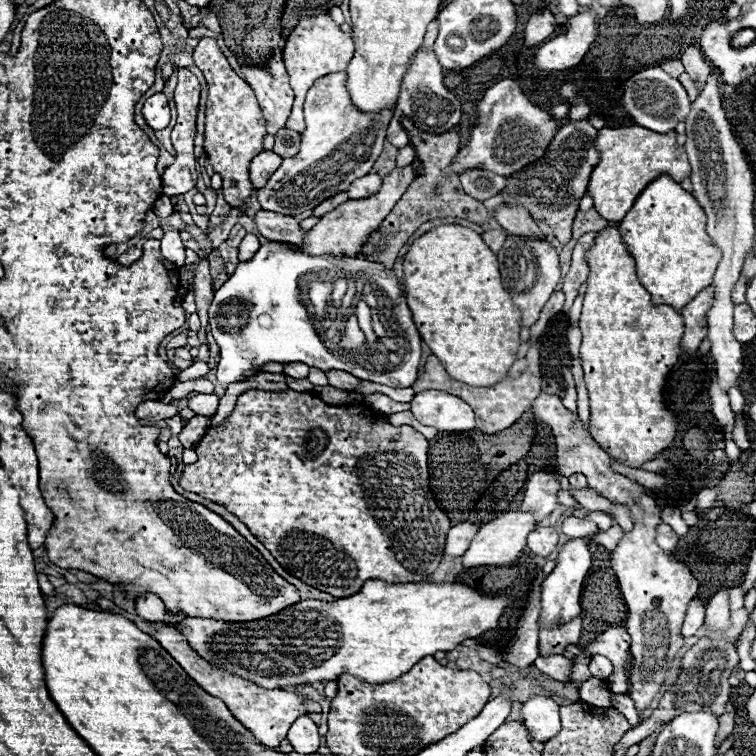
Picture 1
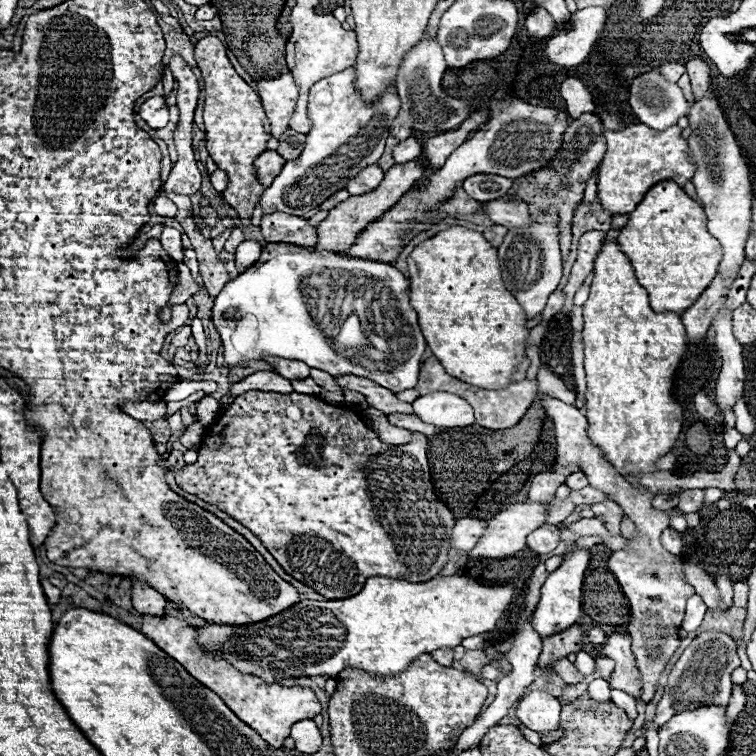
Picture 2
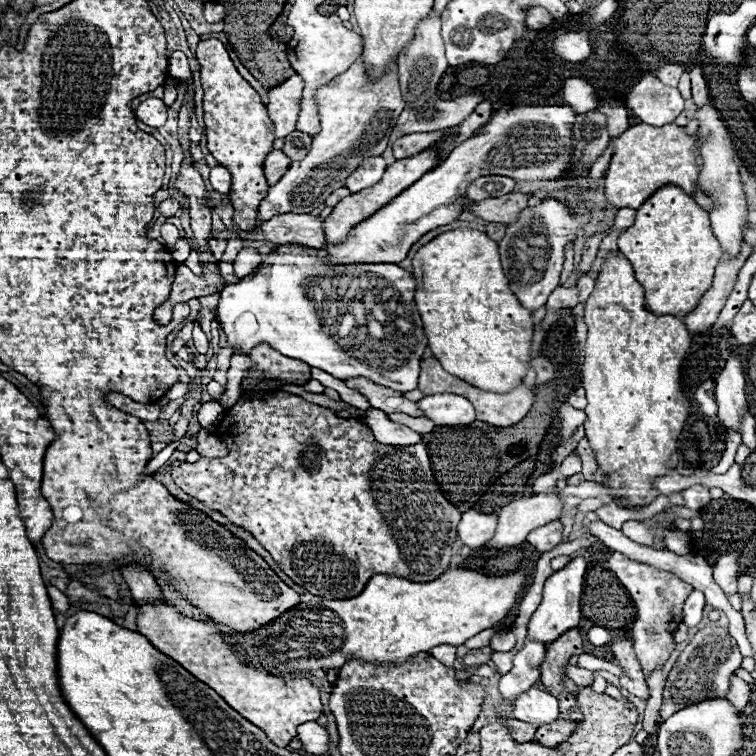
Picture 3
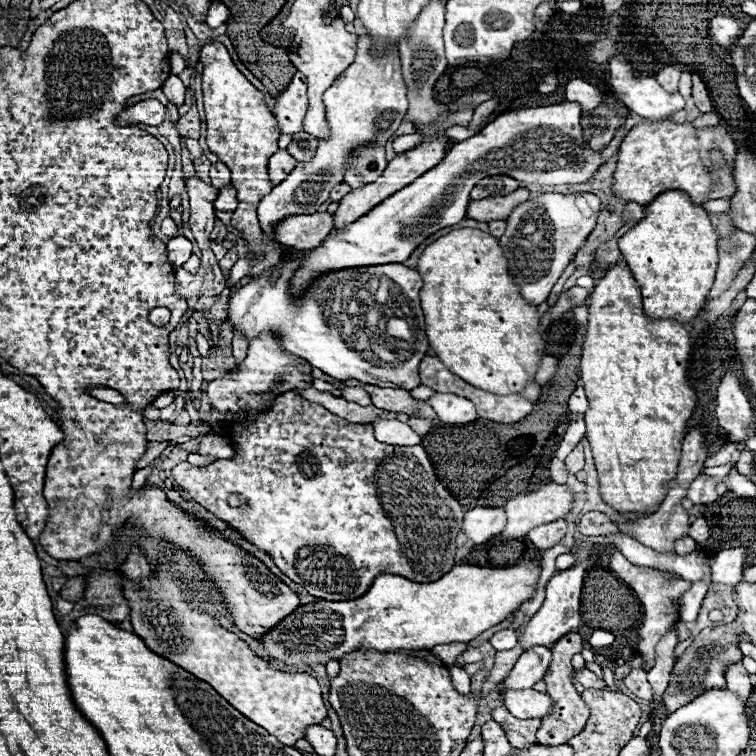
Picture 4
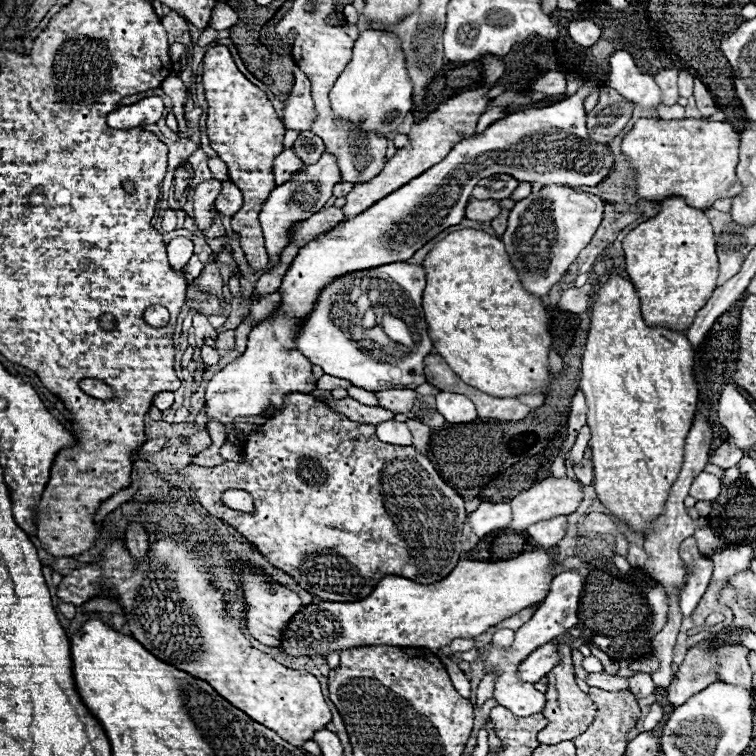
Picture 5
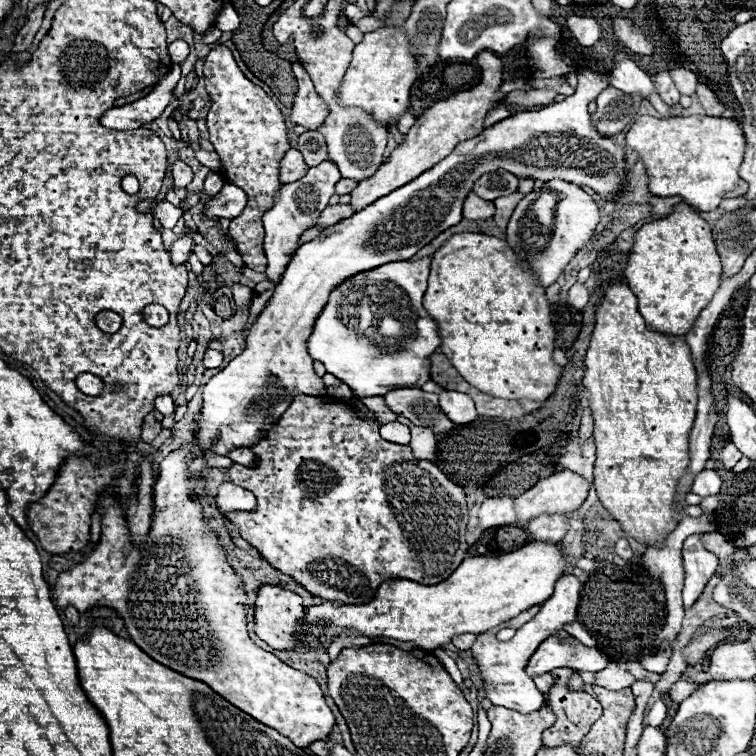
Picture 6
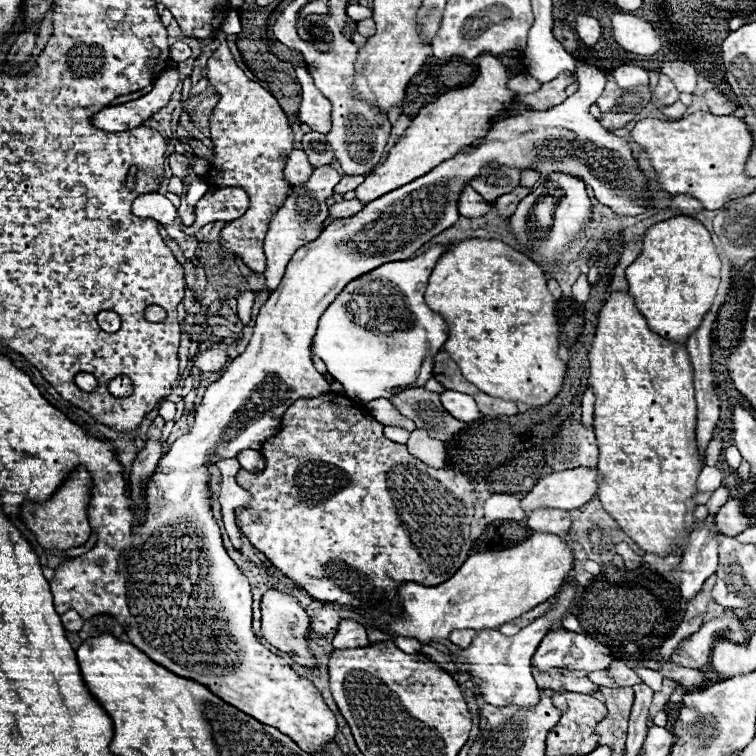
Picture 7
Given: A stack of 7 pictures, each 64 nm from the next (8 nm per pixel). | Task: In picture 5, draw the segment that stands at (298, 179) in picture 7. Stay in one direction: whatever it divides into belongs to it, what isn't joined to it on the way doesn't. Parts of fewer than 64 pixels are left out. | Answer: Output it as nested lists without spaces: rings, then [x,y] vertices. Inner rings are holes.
[[[286,148],[282,154],[276,156],[274,160],[274,180],[276,184],[284,184],[286,180],[292,180],[294,172],[304,166],[304,162],[296,156],[296,152],[292,148]]]

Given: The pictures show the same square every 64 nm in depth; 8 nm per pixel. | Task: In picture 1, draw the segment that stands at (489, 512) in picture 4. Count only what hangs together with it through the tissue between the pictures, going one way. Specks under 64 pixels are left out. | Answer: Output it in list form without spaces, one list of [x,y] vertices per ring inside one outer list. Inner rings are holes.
[[[460,522],[452,526],[446,536],[444,556],[462,556],[462,552],[466,552],[466,548],[470,546],[470,540],[476,536],[478,528],[480,524],[474,522]]]

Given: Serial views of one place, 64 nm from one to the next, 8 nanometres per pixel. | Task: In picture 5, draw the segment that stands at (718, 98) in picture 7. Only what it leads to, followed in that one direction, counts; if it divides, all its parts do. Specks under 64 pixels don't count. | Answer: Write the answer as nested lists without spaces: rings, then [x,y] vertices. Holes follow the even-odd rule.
[[[694,82],[694,98],[696,98],[696,104],[698,104],[698,108],[700,108],[700,112],[702,112],[702,116],[706,118],[706,116],[712,116],[714,112],[718,112],[718,106],[716,106],[716,102],[714,102],[714,98],[712,98],[712,94],[706,90],[706,86],[702,84],[702,82]]]

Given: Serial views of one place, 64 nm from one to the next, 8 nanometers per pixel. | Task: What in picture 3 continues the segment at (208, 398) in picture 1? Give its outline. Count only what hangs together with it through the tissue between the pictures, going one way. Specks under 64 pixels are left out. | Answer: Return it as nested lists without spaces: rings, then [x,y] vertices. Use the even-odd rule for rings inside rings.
[[[212,400],[212,402],[206,402],[206,404],[200,406],[200,410],[198,410],[198,422],[204,428],[208,428],[208,426],[216,424],[222,418],[222,414],[224,414],[224,408],[218,402]]]

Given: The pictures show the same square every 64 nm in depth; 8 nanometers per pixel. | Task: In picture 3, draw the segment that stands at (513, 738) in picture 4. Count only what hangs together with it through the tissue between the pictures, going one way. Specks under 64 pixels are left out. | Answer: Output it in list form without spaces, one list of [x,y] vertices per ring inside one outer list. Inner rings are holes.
[[[512,718],[504,720],[502,724],[504,724],[506,728],[510,728],[510,734],[512,734],[512,738],[514,738],[516,742],[532,742],[532,740],[534,740],[534,732],[536,732],[534,724],[522,724],[522,722],[516,722],[516,720],[512,720]]]

